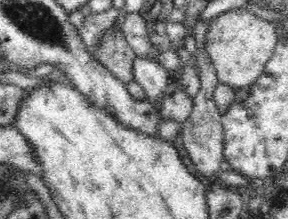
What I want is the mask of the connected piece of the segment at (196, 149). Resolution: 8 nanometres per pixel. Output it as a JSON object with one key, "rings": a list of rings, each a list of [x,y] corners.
{"rings":[[[196,24],[191,28],[196,39],[196,59],[200,69],[200,88],[193,99],[193,110],[191,114],[180,124],[180,132],[183,146],[187,150],[189,158],[193,161],[195,169],[203,176],[213,176],[220,174],[221,163],[224,161],[224,132],[221,124],[221,114],[219,107],[213,101],[213,90],[220,80],[217,78],[216,70],[207,51],[203,50],[203,38],[206,37],[208,24]]]}

